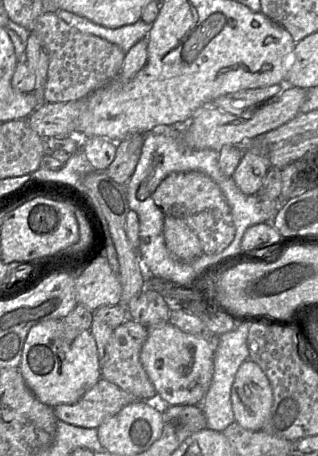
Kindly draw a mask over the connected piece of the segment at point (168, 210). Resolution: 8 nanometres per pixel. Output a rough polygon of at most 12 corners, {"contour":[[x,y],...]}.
{"contour":[[173,172],[153,193],[214,255],[235,235],[217,183]]}

